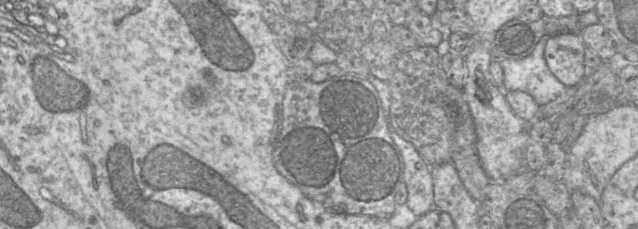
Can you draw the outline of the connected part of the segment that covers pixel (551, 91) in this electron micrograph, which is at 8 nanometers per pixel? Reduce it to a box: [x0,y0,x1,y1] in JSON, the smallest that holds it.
[497,36,567,106]

